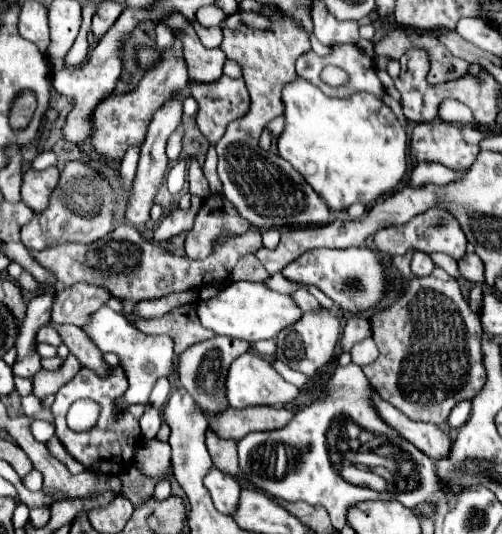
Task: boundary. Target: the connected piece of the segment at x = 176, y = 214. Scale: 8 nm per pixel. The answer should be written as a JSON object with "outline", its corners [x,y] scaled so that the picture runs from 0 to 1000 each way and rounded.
{"outline":[[[386,367],[382,375],[382,386],[375,393],[363,393],[363,390],[347,390],[335,404],[327,404],[327,412],[315,419],[311,434],[307,434],[307,449],[311,453],[323,453],[323,449],[339,449],[343,442],[351,438],[363,438],[363,434],[375,434],[382,427],[382,416],[386,416],[386,404],[398,390],[398,371]]]}

